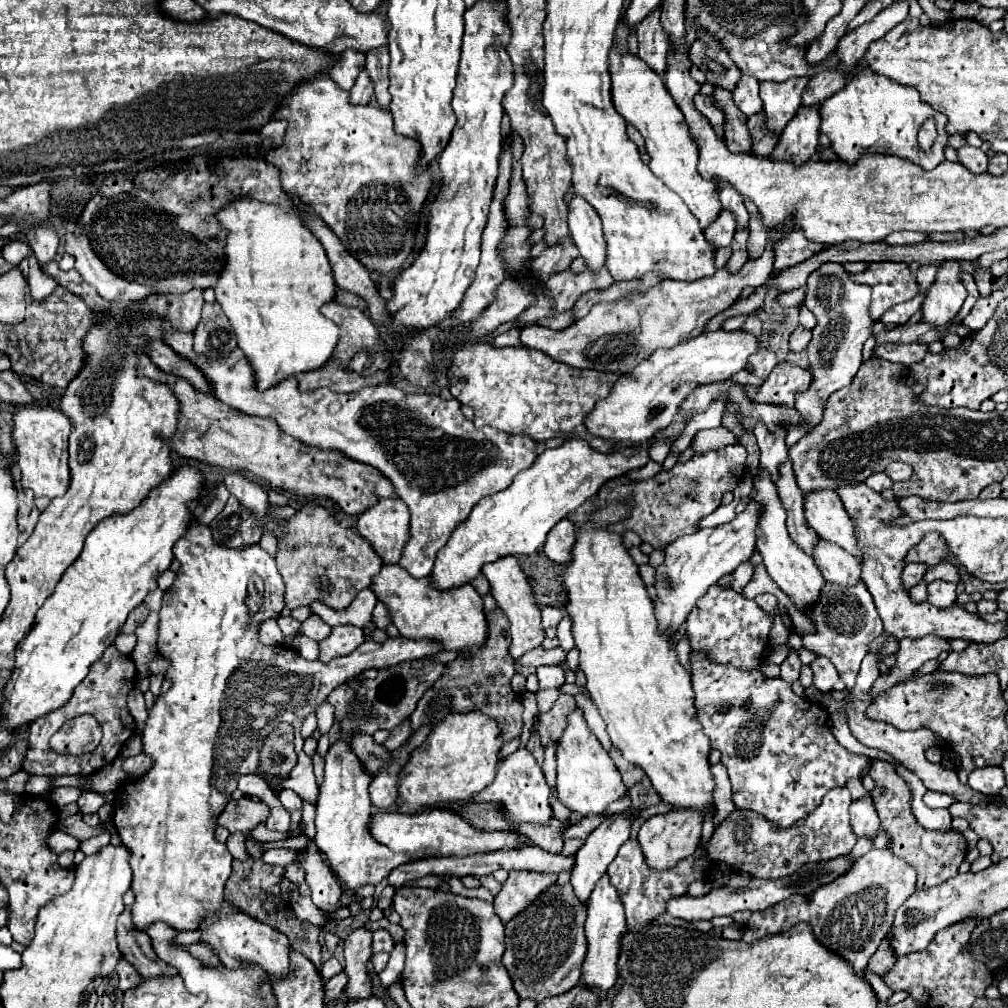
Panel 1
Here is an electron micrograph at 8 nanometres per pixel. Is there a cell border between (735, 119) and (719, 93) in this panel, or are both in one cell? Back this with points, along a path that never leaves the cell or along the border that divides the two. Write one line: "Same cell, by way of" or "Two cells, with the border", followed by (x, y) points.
Same cell, by way of (729, 106)

